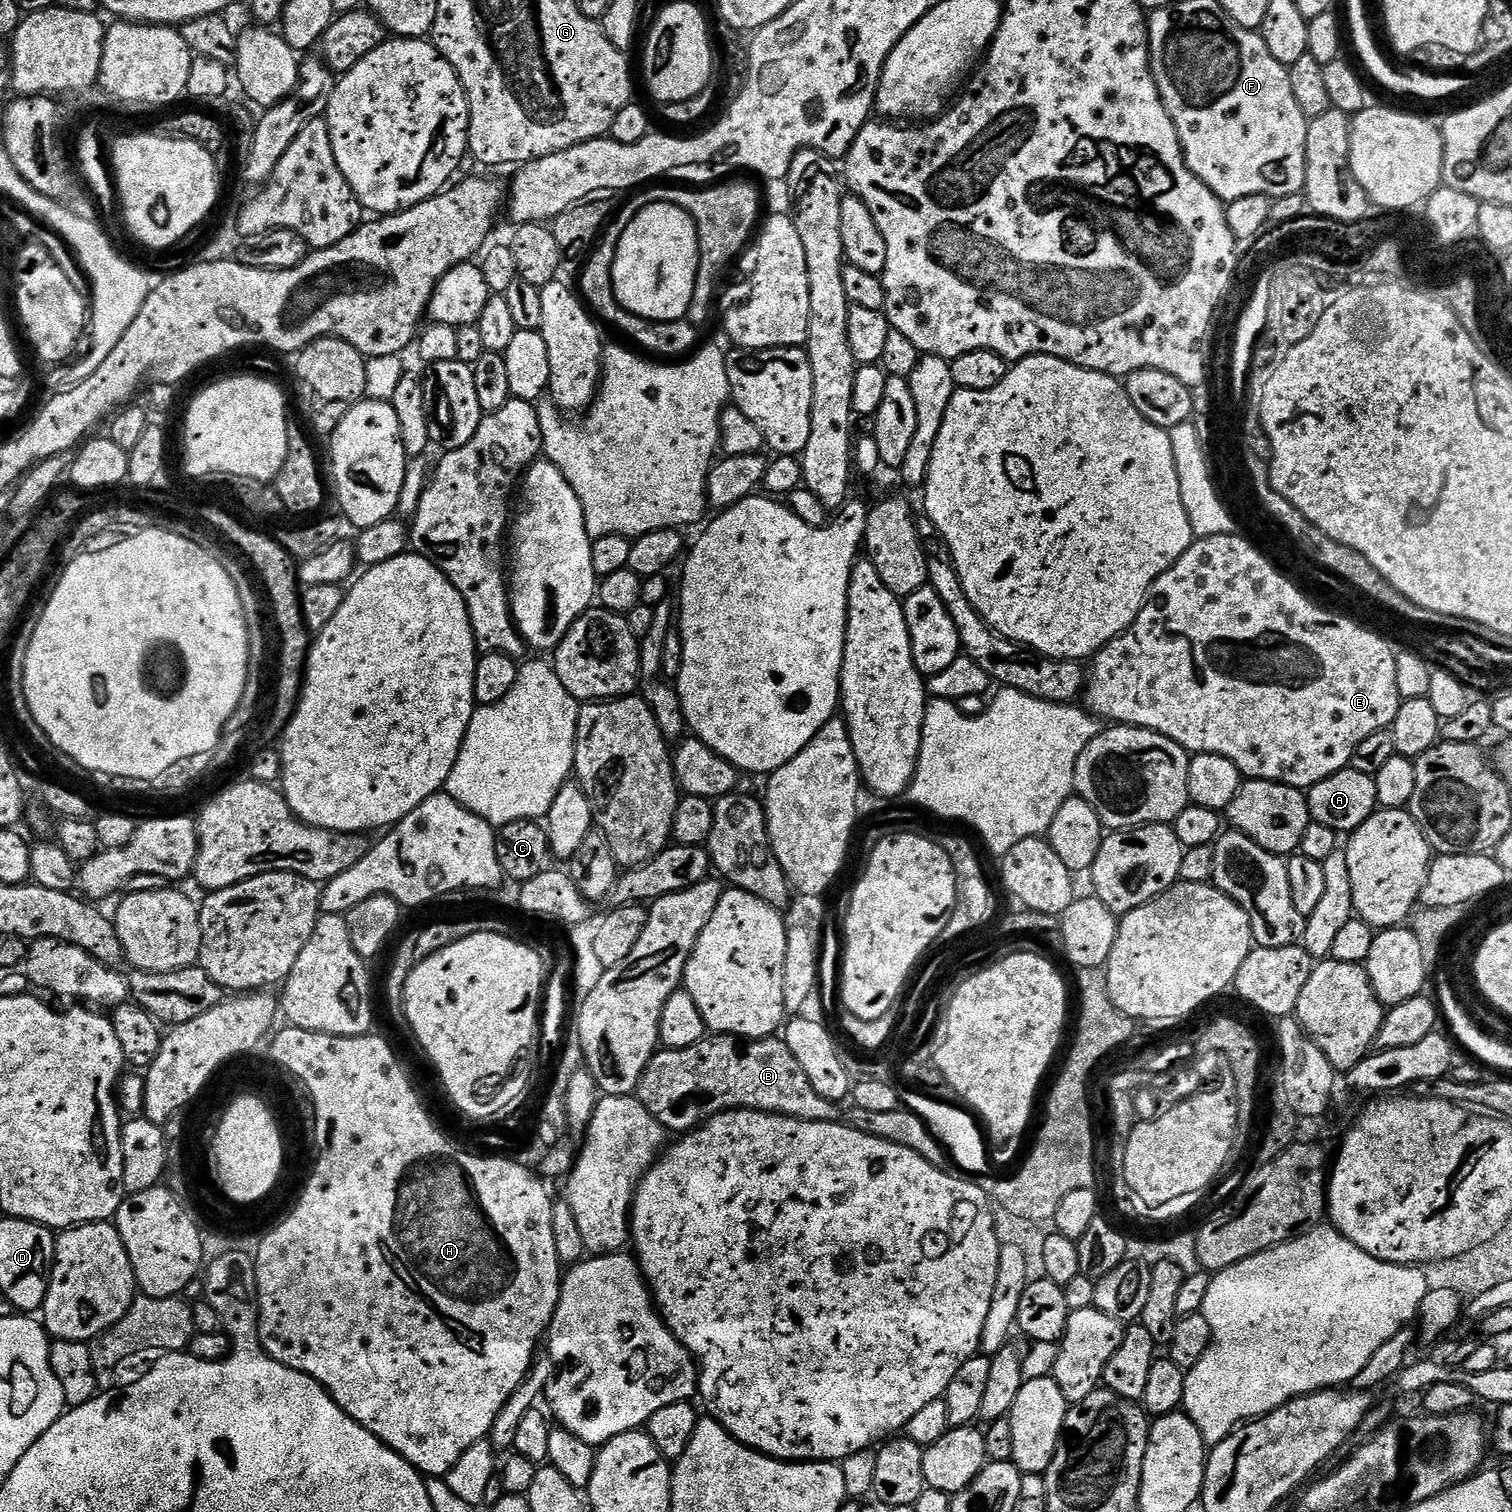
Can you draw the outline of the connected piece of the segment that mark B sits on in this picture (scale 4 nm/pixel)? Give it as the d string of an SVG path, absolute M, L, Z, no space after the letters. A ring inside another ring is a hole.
M708 1034L694 1046L686 1046L682 1050L670 1048L657 1051L640 1080L638 1099L665 1130L675 1134L691 1132L720 1112L738 1112L742 1108L755 1112L774 1112L778 1116L789 1116L806 1122L836 1122L841 1119L841 1105L837 1101L822 1098L822 1094L810 1086L806 1070L798 1066L798 1058L790 1054L780 1038L745 1040L739 1036Z

